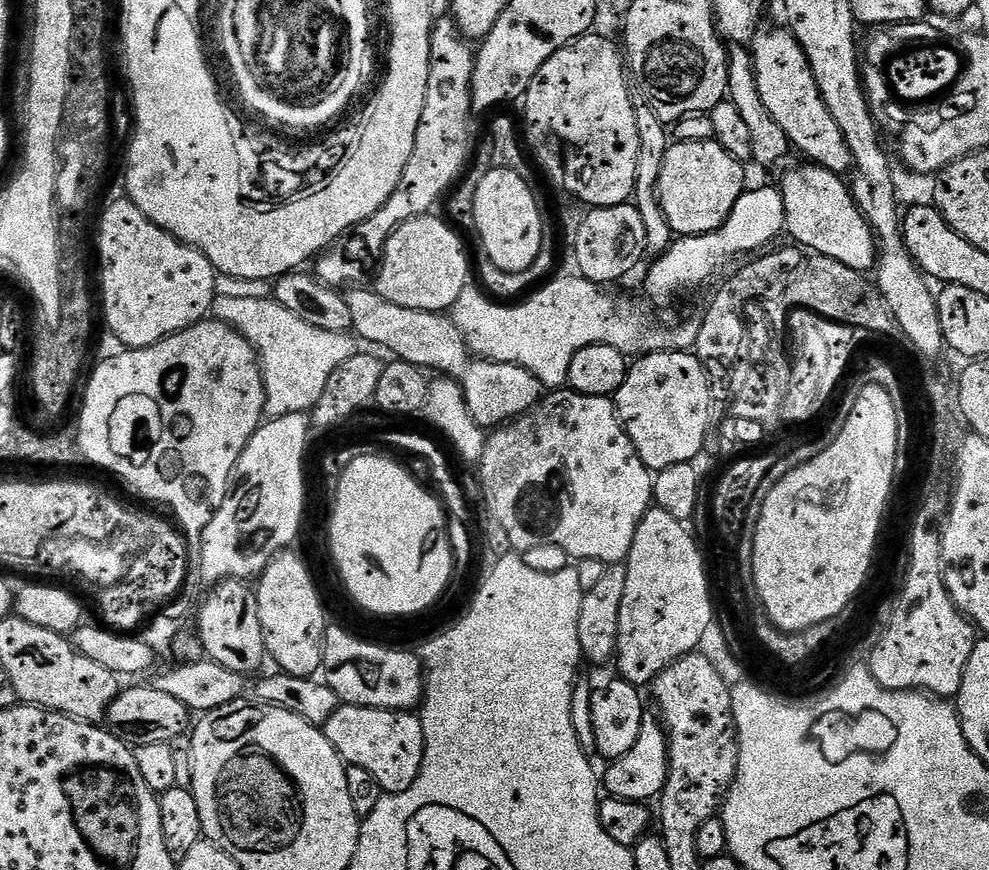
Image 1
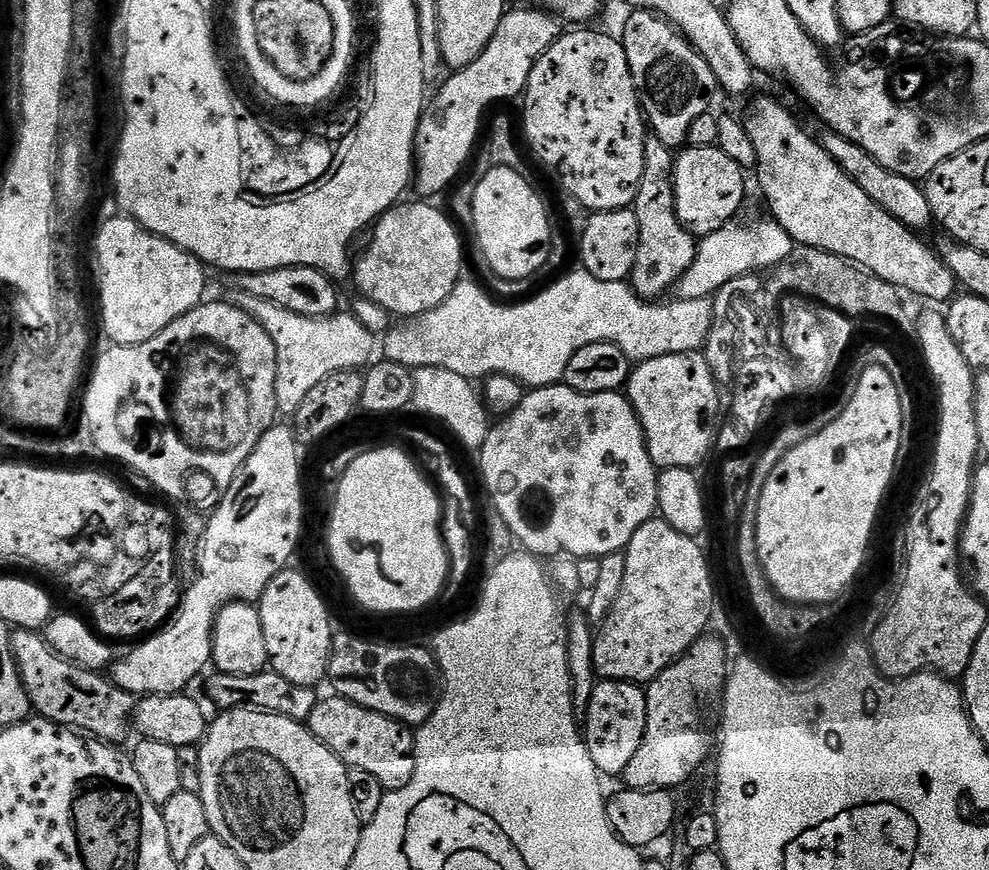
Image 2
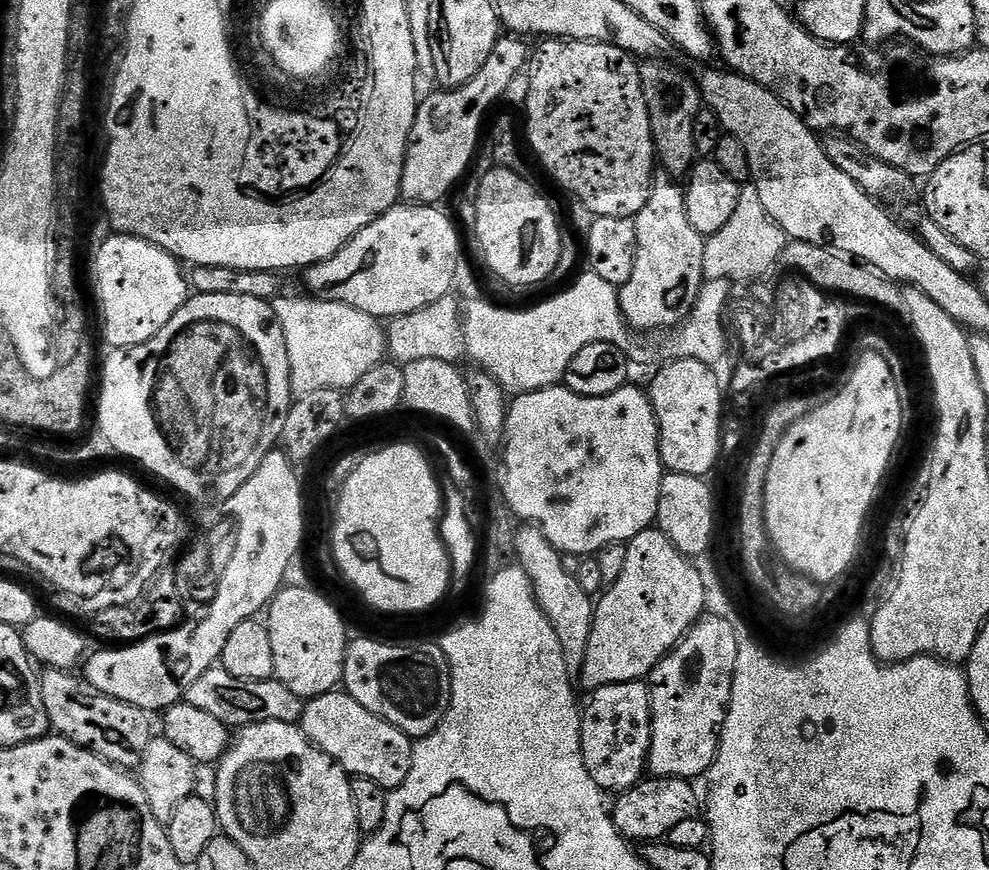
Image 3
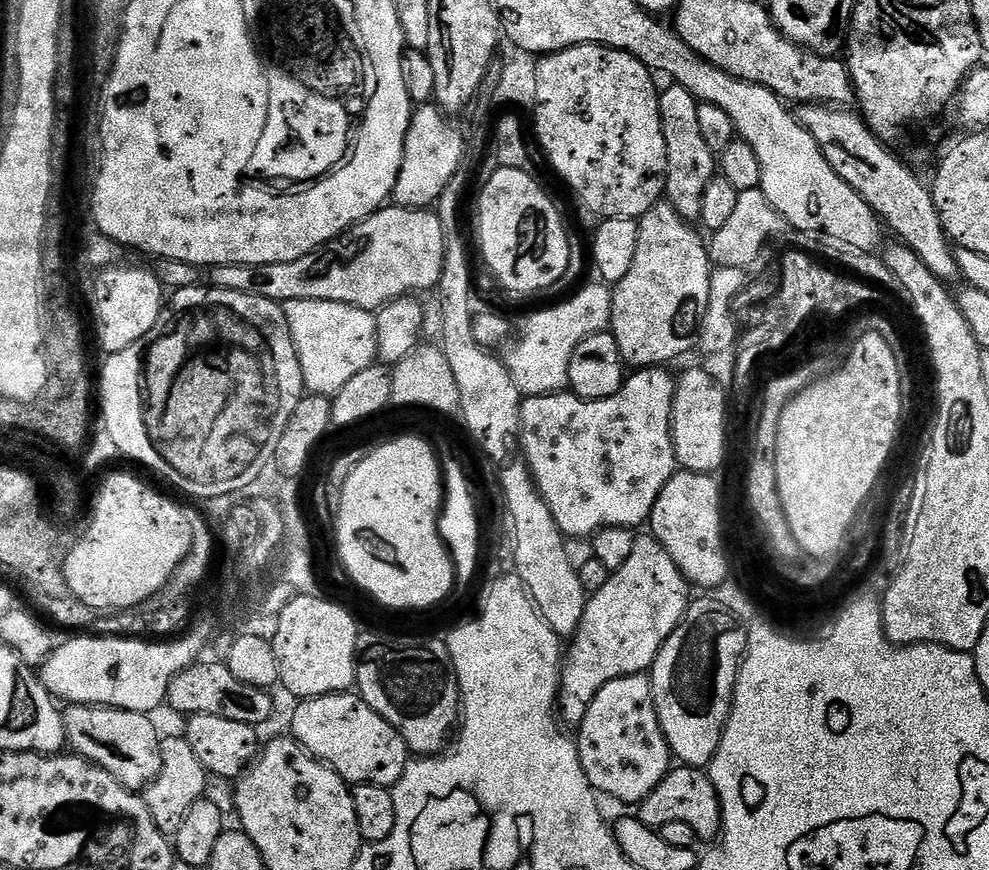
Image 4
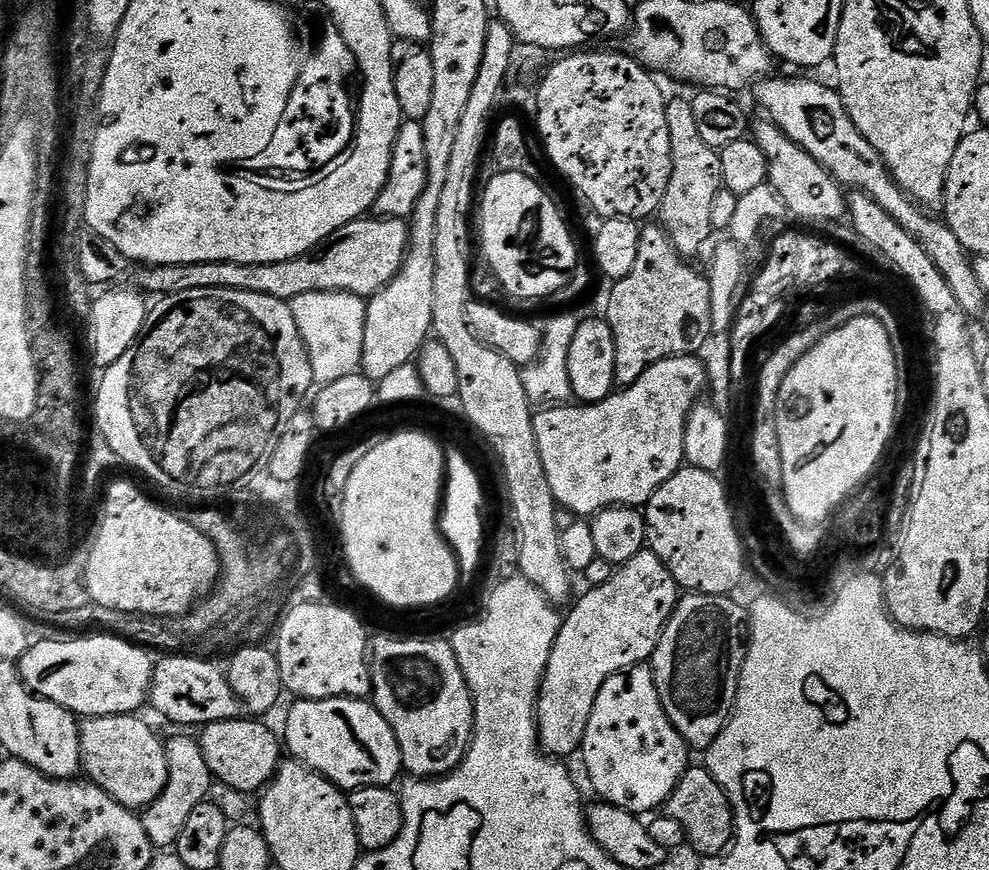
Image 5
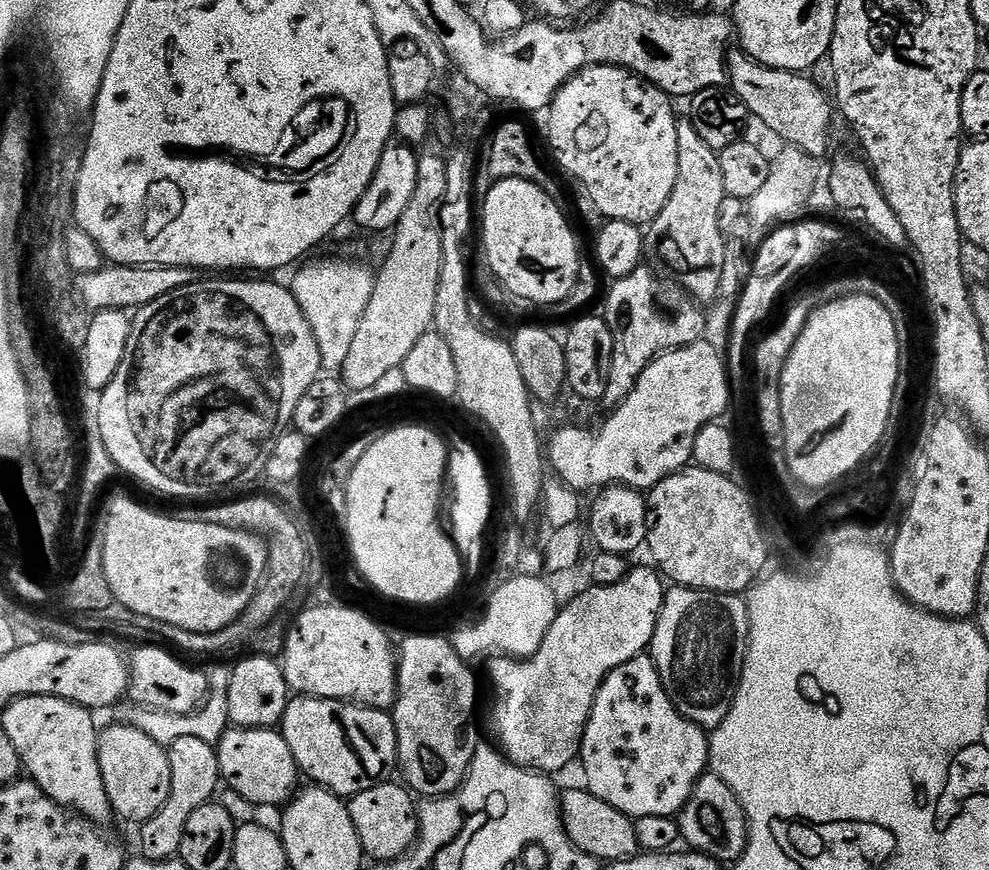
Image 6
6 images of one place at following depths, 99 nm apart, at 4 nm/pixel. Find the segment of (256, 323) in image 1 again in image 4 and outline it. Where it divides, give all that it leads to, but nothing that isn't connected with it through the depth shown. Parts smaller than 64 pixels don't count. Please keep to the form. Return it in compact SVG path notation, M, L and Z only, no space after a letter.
M286 302L283 304L286 322L302 366L305 393L333 397L350 378L377 363L376 317L373 313L346 302Z

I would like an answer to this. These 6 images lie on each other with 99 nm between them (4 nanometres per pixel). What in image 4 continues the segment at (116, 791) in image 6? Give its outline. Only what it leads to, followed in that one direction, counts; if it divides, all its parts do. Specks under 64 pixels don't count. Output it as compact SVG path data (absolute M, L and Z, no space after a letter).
M73 704L63 709L62 715L71 751L106 770L122 786L143 790L162 770L162 736L156 733L151 715L121 708L98 708L95 704Z

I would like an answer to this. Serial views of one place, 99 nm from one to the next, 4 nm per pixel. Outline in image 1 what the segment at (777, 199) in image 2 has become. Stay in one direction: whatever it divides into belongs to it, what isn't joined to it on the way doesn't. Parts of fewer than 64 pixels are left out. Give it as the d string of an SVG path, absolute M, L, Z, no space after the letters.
M811 162L805 163L805 168L796 168L784 176L784 181L778 184L784 193L784 223L787 235L792 235L797 240L795 243L801 249L817 256L834 258L842 262L842 266L850 266L854 270L865 274L871 273L876 267L878 259L878 241L871 226L860 212L860 207L854 202L849 185L844 184L839 175L825 168L821 168Z

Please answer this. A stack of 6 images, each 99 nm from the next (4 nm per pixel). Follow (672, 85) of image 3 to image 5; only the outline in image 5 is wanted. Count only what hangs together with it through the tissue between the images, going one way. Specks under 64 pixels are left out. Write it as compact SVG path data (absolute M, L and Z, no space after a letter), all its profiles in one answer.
M691 99L667 101L666 126L670 126L672 177L664 201L660 203L658 220L672 239L672 245L676 247L677 252L685 258L692 258L691 256L698 255L704 247L707 249L708 239L714 236L710 213L714 198L722 187L722 162L719 151L706 146L702 134L698 134Z

